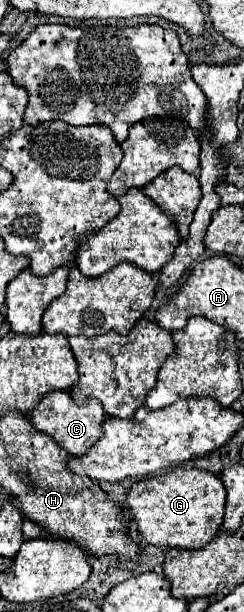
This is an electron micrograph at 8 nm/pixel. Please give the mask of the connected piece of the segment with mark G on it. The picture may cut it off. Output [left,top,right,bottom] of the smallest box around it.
[127,467,225,549]

